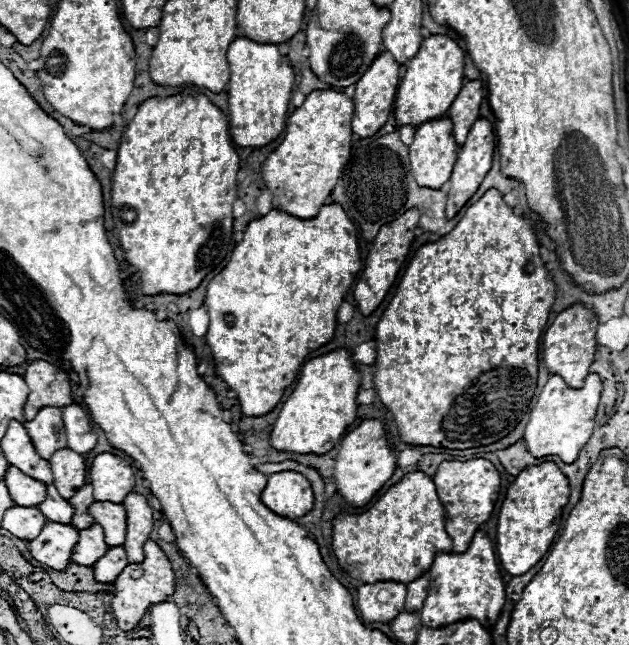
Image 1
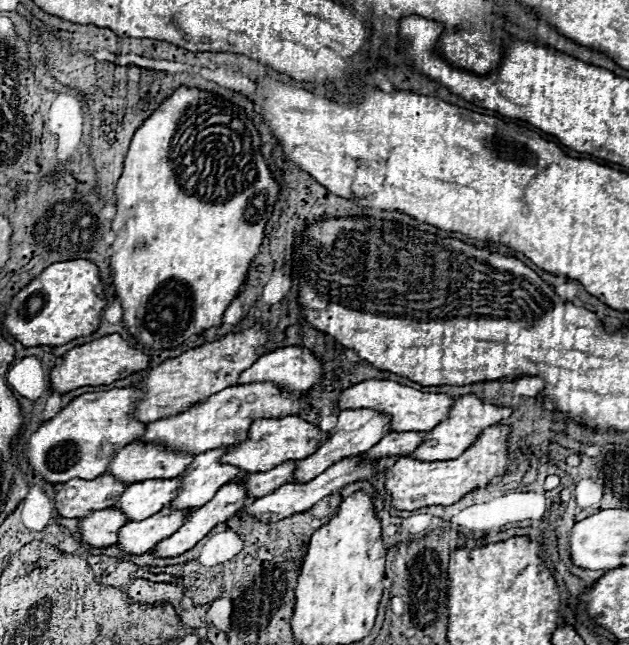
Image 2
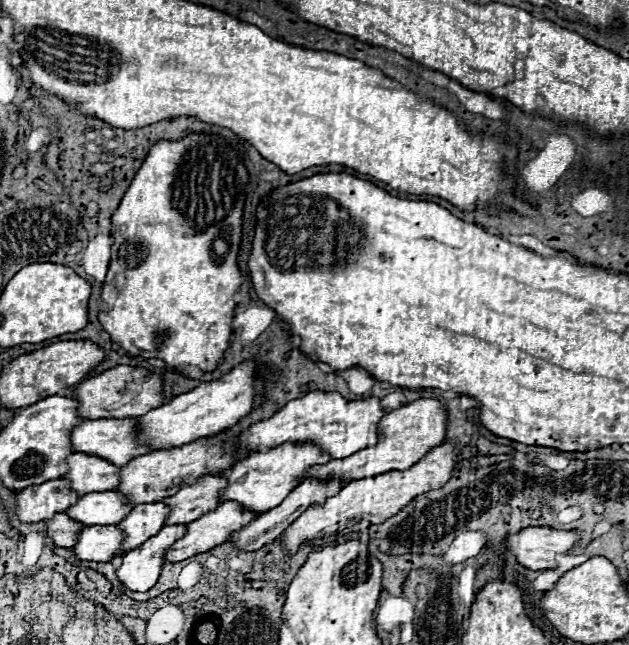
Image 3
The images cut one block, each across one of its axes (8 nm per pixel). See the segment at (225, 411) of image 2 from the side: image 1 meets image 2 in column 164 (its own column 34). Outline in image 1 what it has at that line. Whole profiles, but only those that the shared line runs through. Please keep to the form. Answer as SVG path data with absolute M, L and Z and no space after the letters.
M42 408L34 420L24 422L24 428L28 428L28 436L32 436L32 444L36 444L36 452L44 456L44 460L50 460L56 450L66 448L66 434L60 408Z

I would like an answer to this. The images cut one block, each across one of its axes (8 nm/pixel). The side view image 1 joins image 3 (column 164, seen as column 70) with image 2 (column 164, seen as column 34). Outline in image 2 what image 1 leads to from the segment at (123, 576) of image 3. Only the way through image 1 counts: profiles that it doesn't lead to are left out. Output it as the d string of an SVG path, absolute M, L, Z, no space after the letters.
M230 482L230 484L222 486L222 488L214 494L214 498L212 498L208 504L196 508L194 512L190 512L190 516L186 516L186 520L184 520L184 524L178 528L178 532L170 534L166 540L160 540L160 542L152 548L152 554L154 554L156 558L174 558L174 556L180 556L180 554L188 552L188 550L190 550L198 540L202 540L218 522L226 522L226 520L230 520L238 510L242 510L242 508L246 506L246 502L248 502L248 496L246 496L246 486L244 486L242 482Z

